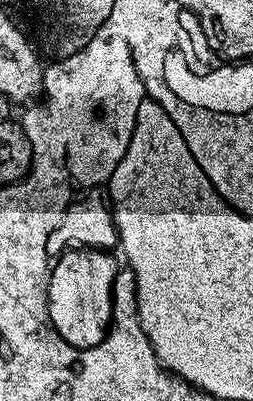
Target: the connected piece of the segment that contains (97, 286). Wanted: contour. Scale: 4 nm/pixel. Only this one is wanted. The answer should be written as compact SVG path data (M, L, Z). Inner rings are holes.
M75 247L65 250L51 267L48 283L49 321L76 349L98 346L112 322L117 261L108 250Z

